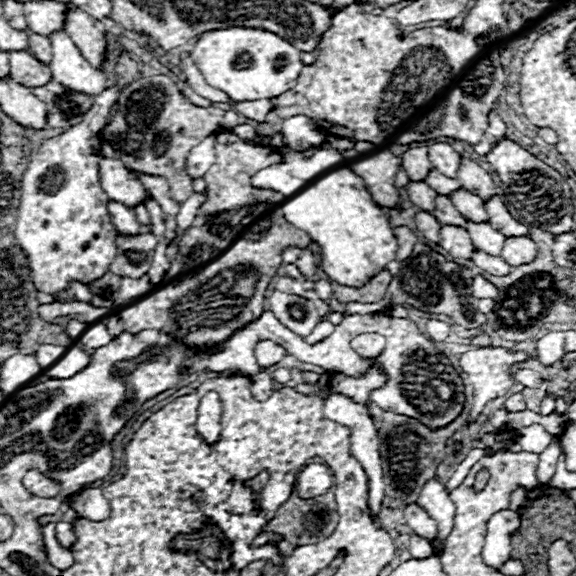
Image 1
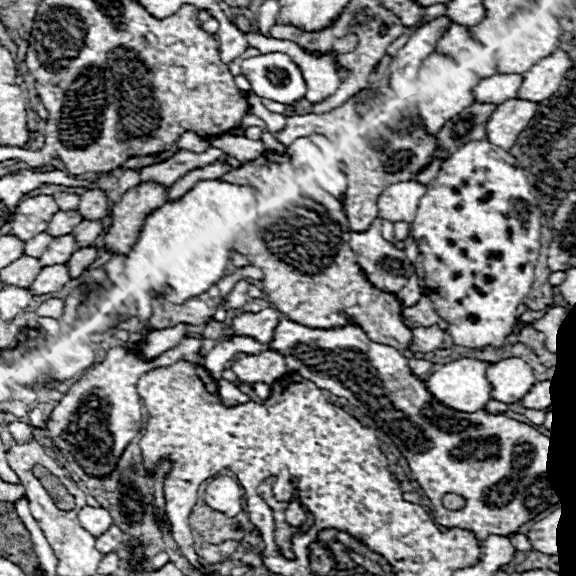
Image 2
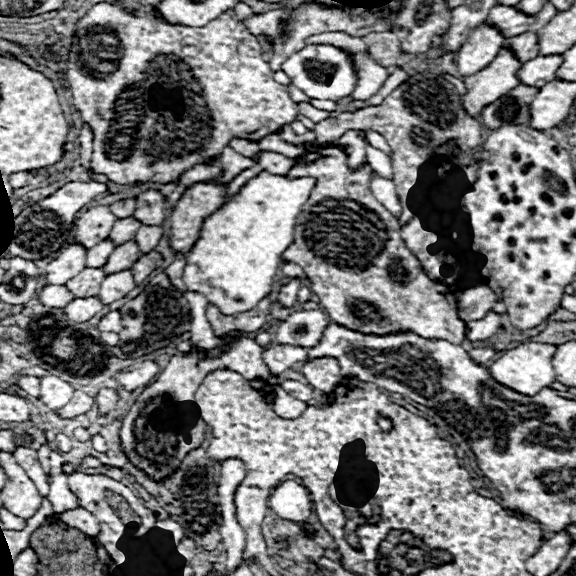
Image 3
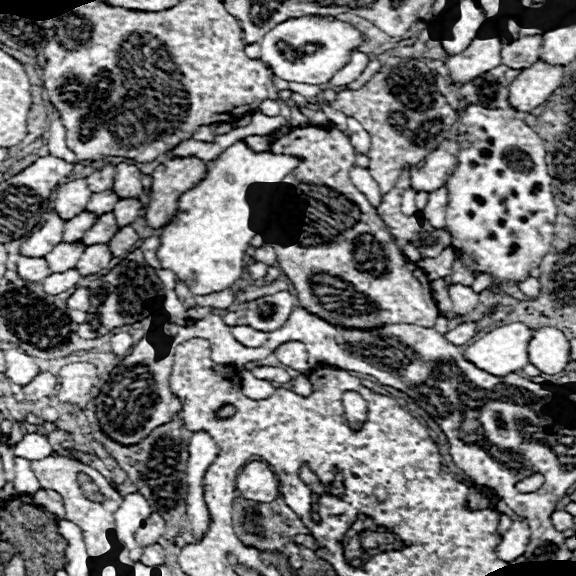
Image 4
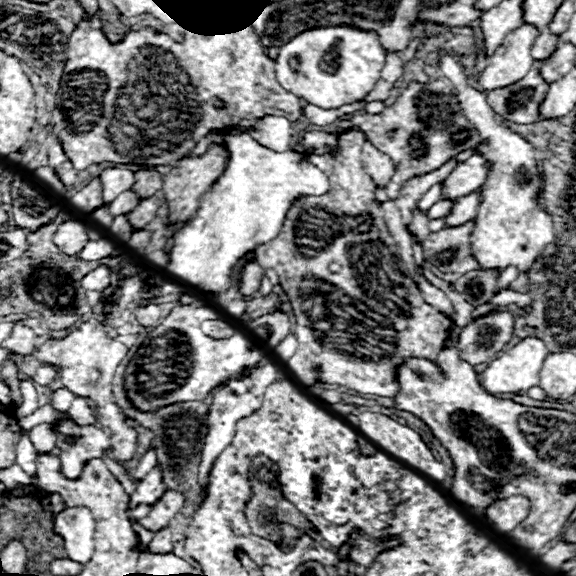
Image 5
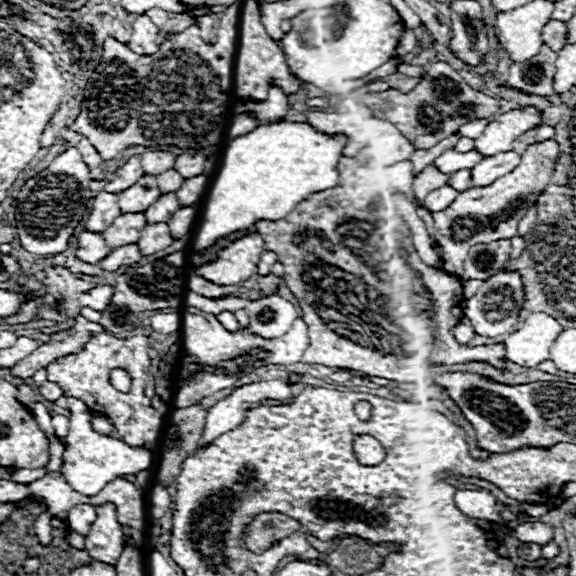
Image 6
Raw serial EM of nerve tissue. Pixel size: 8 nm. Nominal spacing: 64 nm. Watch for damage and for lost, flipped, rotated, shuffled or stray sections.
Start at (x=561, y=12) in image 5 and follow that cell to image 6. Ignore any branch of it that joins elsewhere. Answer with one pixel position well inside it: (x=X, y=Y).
(x=565, y=8)

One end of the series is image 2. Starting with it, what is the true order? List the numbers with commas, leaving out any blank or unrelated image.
2, 3, 4, 1, 5, 6

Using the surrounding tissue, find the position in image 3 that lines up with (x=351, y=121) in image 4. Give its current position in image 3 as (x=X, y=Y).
(x=377, y=139)

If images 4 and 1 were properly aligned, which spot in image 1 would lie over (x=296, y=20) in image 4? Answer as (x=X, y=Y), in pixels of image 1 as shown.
(x=263, y=34)

